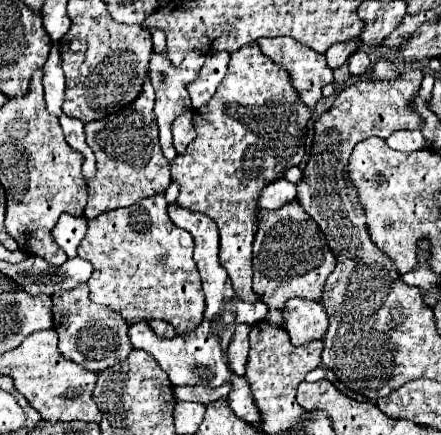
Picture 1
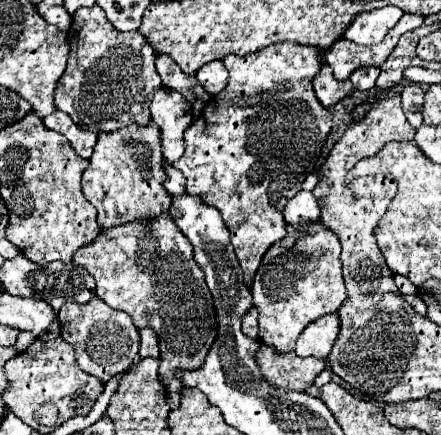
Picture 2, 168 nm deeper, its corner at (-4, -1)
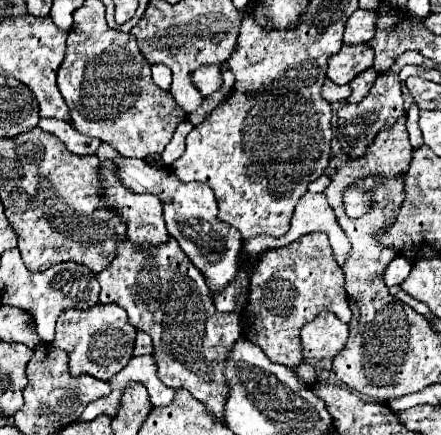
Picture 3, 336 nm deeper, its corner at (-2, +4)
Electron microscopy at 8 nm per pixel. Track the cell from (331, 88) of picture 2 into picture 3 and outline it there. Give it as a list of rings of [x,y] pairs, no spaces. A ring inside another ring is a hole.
[[[326,79],[322,85],[322,97],[328,103],[346,101],[350,97],[350,85],[336,85],[336,83],[330,83],[330,79]]]

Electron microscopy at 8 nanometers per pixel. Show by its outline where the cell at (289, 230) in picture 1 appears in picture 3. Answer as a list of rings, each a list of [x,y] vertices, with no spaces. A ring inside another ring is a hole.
[[[324,233],[302,235],[302,239],[266,251],[250,275],[250,295],[242,317],[242,335],[262,347],[274,363],[294,367],[304,361],[300,347],[300,329],[322,311],[336,313],[344,323],[350,321],[344,273],[334,263],[330,241]]]

